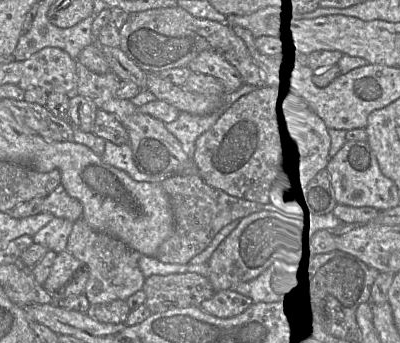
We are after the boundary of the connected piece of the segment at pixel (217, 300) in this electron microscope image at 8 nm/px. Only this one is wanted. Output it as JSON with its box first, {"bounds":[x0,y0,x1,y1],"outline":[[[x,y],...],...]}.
{"bounds":[200,290,252,318],"outline":[[[221,290],[200,304],[206,313],[218,318],[232,318],[242,314],[252,305],[252,300],[233,290]]]}

